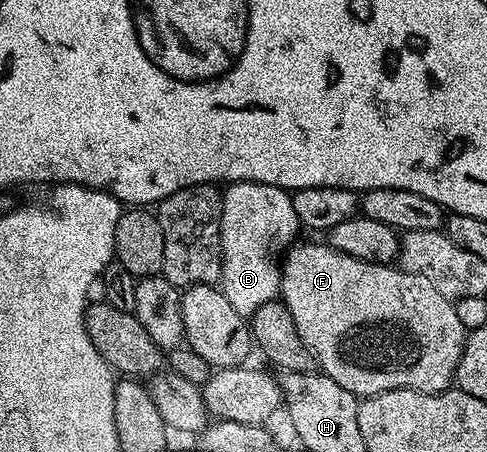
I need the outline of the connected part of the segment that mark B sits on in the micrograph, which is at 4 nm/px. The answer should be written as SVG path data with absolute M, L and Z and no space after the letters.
M247 181L230 183L224 189L221 218L222 278L219 284L233 308L243 317L249 318L258 306L280 295L282 273L273 254L289 248L298 239L298 232L301 232L301 225L286 189Z

